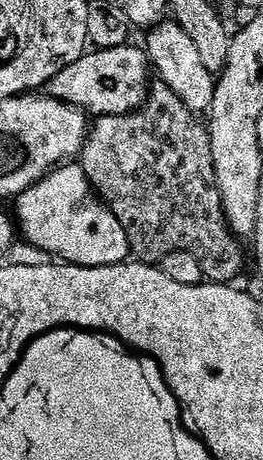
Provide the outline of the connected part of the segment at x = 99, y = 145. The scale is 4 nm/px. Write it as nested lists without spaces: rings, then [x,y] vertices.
[[[132,111],[130,115],[102,115],[94,123],[97,124],[94,127],[92,124],[85,136],[85,144],[79,156],[79,165],[83,169],[87,181],[97,192],[98,199],[108,207],[111,213],[115,213],[119,225],[123,225],[123,233],[127,233],[132,258],[138,263],[157,265],[169,253],[186,251],[203,261],[207,268],[208,282],[232,284],[237,281],[241,270],[245,267],[245,251],[241,248],[242,240],[233,234],[232,229],[226,223],[220,189],[217,188],[215,165],[212,161],[212,141],[209,140],[208,126],[201,122],[198,127],[137,127],[137,111]]]

